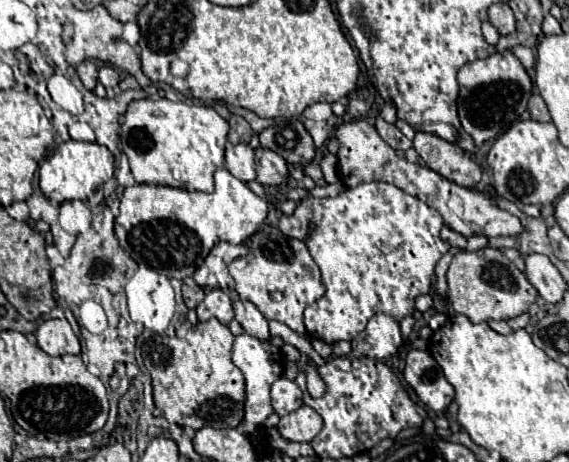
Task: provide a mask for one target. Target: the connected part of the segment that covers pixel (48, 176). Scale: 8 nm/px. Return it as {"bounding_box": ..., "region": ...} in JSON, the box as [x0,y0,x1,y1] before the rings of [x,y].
{"bounding_box":[38,140,114,202],"region":[[[68,140],[62,142],[54,154],[50,154],[44,164],[38,169],[40,190],[46,194],[46,198],[54,202],[64,200],[88,200],[90,194],[94,194],[106,180],[114,176],[114,156],[112,152],[98,144],[98,142],[78,142]]]}

